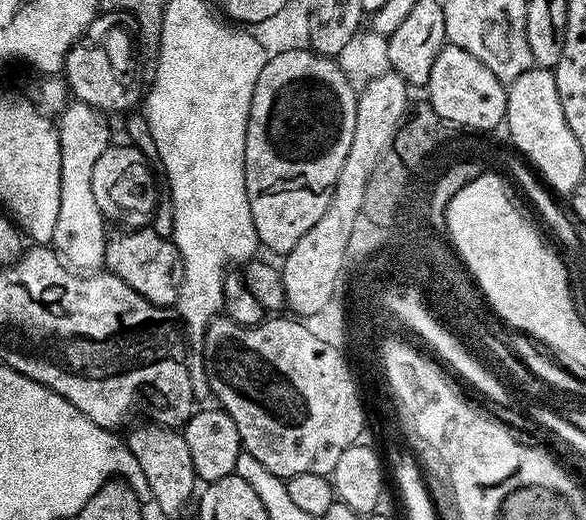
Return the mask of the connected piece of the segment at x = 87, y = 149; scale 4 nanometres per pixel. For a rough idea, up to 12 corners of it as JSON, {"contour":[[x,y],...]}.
{"contour":[[78,100],[56,121],[60,210],[51,244],[74,269],[103,266],[92,192],[111,146],[105,112]]}

